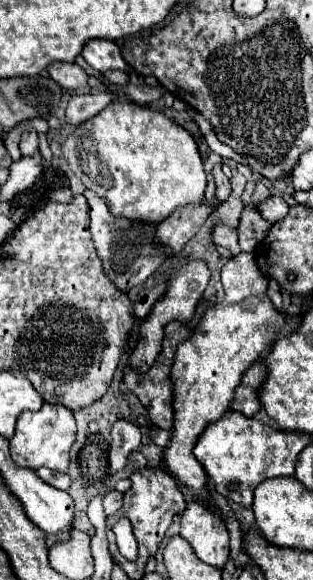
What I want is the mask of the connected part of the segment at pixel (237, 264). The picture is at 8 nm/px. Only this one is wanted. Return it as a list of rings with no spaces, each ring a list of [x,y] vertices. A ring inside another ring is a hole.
[[[242,252],[224,264],[222,286],[226,292],[224,302],[206,310],[192,338],[178,346],[172,366],[176,414],[174,434],[170,446],[164,450],[164,460],[170,474],[188,486],[192,496],[200,502],[208,500],[208,478],[192,450],[206,426],[230,410],[234,390],[240,384],[242,374],[260,360],[262,352],[270,348],[280,330],[286,326],[286,318],[272,306],[266,294],[268,282],[262,278],[262,272],[258,270],[252,254]]]

